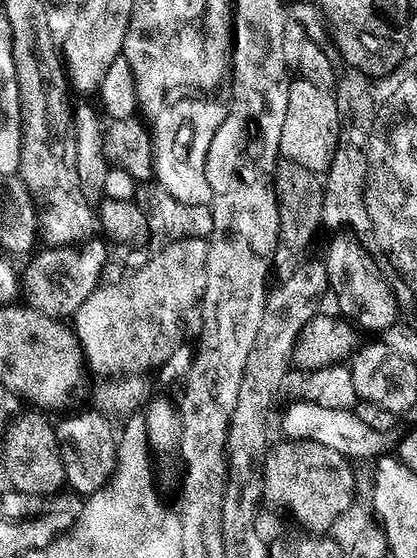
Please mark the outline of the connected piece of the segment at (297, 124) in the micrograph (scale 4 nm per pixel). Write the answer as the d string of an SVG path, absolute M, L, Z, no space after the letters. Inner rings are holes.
M313 78L290 79L287 90L287 118L283 118L283 134L279 134L279 150L284 159L299 162L306 170L318 174L330 167L337 150L337 135L341 133L341 115L337 109L337 97L328 87L322 86Z

